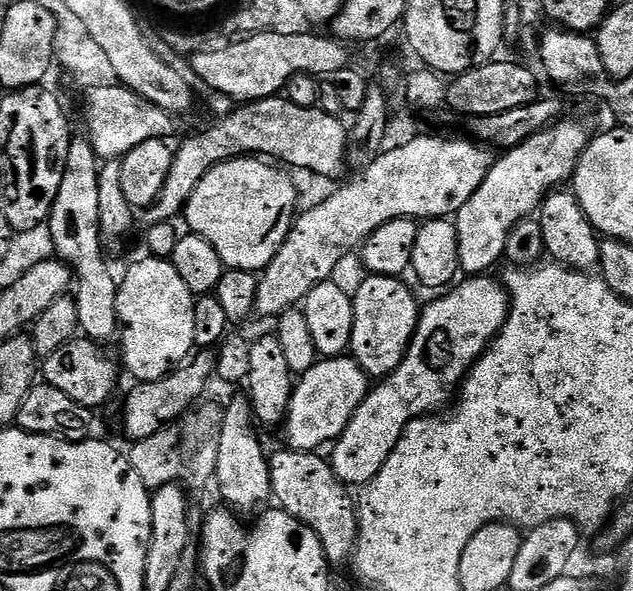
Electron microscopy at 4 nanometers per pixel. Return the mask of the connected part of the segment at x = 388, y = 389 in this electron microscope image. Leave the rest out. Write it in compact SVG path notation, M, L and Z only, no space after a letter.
M494 276L467 277L462 280L466 282L459 281L453 289L446 292L451 294L443 293L438 296L443 298L438 298L427 306L425 303L421 307L418 326L410 340L403 362L371 389L360 404L360 408L356 408L346 431L333 443L334 455L329 455L328 461L333 466L336 476L341 482L346 483L347 487L361 488L371 482L396 448L400 436L406 430L406 425L415 422L417 418L425 418L438 412L450 397L451 401L475 362L490 349L490 343L504 328L506 317L510 315L512 309L510 303L512 298L507 294L505 285L499 279L497 282L490 277Z

